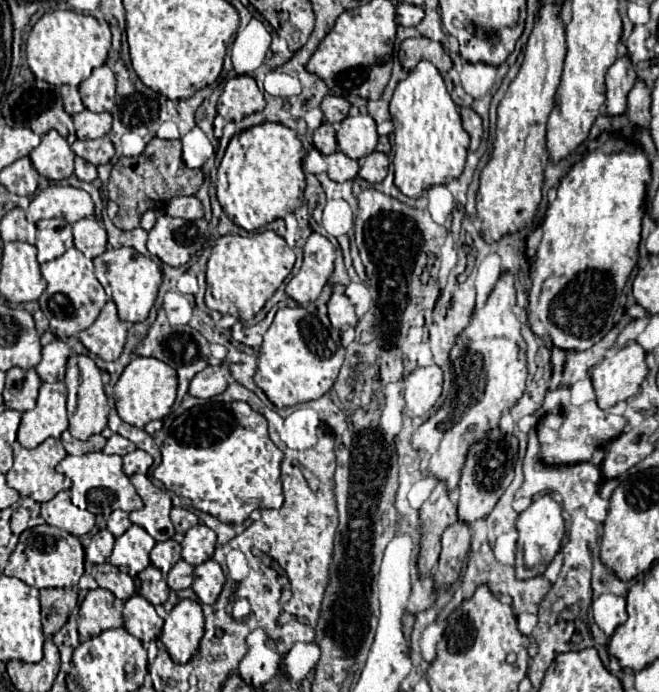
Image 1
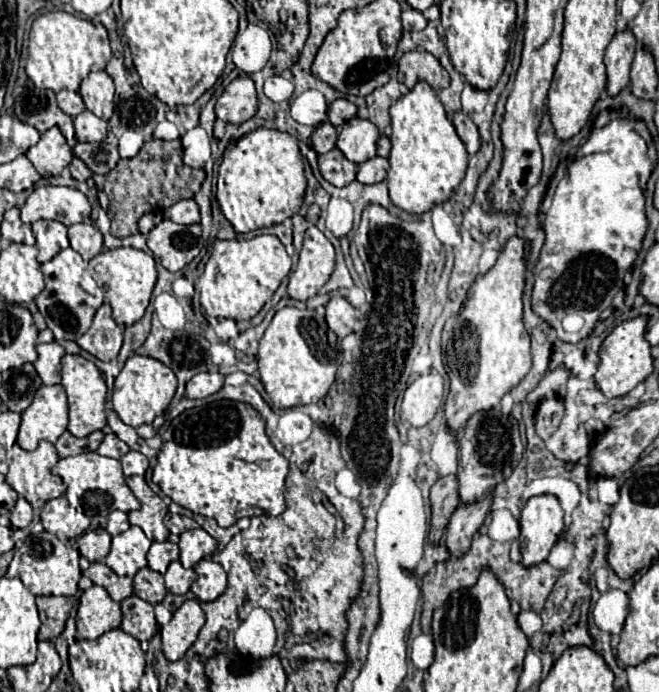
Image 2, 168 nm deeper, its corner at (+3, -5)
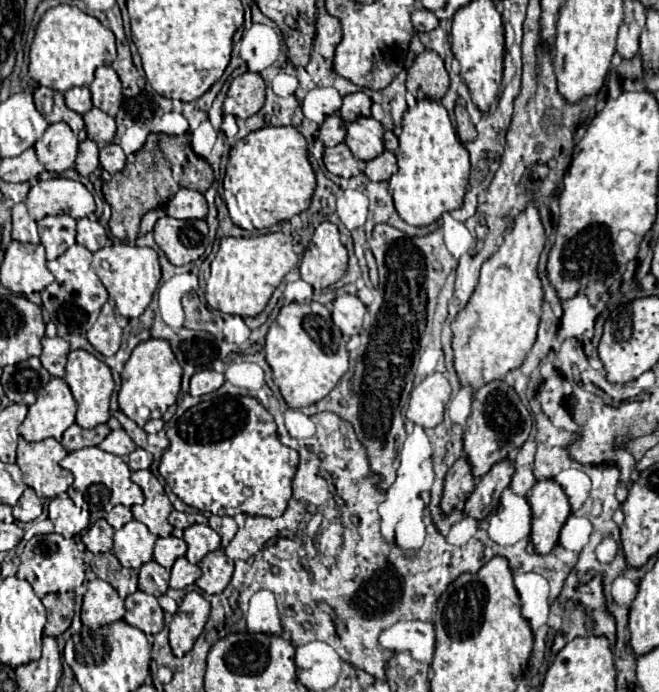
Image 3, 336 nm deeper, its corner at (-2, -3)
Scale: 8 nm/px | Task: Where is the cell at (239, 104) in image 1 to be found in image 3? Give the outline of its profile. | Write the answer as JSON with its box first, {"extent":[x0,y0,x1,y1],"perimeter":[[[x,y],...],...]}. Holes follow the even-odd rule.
{"extent":[224,72,266,118],"perimeter":[[[244,72],[236,76],[224,100],[224,112],[236,118],[250,118],[264,106],[266,84],[260,74]]]}

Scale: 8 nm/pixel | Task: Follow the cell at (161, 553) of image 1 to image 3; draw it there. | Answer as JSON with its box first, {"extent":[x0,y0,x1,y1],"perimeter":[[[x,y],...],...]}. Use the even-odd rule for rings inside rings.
{"extent":[154,536,186,570],"perimeter":[[[176,536],[158,538],[154,544],[154,560],[166,570],[170,570],[174,560],[184,554],[186,554],[186,542],[182,538],[176,538]]]}

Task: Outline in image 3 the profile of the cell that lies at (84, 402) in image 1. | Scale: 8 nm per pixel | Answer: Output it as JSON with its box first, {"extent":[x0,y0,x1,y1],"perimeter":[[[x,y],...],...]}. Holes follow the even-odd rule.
{"extent":[64,350,115,428],"perimeter":[[[72,350],[68,354],[68,364],[66,364],[66,378],[64,378],[74,394],[77,402],[76,424],[82,428],[94,428],[110,418],[110,396],[115,388],[110,368],[98,360],[94,354],[86,350]]]}

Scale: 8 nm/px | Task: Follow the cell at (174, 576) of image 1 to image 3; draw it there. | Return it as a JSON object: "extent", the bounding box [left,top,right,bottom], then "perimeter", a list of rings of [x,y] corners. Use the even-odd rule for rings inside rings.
{"extent":[170,556,200,590],"perimeter":[[[180,556],[180,558],[174,562],[174,566],[172,566],[170,588],[184,590],[184,588],[192,586],[198,578],[200,578],[200,566],[194,566],[194,564],[190,564],[184,556]]]}

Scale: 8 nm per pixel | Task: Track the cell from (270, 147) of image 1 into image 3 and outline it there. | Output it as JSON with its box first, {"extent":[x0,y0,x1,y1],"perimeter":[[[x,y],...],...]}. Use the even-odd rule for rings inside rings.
{"extent":[222,126,316,232],"perimeter":[[[264,126],[248,134],[230,150],[222,188],[232,222],[250,232],[270,228],[308,210],[316,176],[308,162],[306,138],[294,126]]]}

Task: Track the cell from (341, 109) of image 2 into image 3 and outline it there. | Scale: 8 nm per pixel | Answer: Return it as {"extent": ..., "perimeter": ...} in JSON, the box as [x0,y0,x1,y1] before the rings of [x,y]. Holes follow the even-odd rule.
{"extent":[340,92,372,122],"perimeter":[[[354,92],[354,94],[344,96],[344,104],[340,108],[340,116],[346,122],[354,122],[356,118],[370,116],[370,106],[372,106],[372,100],[364,92]]]}

